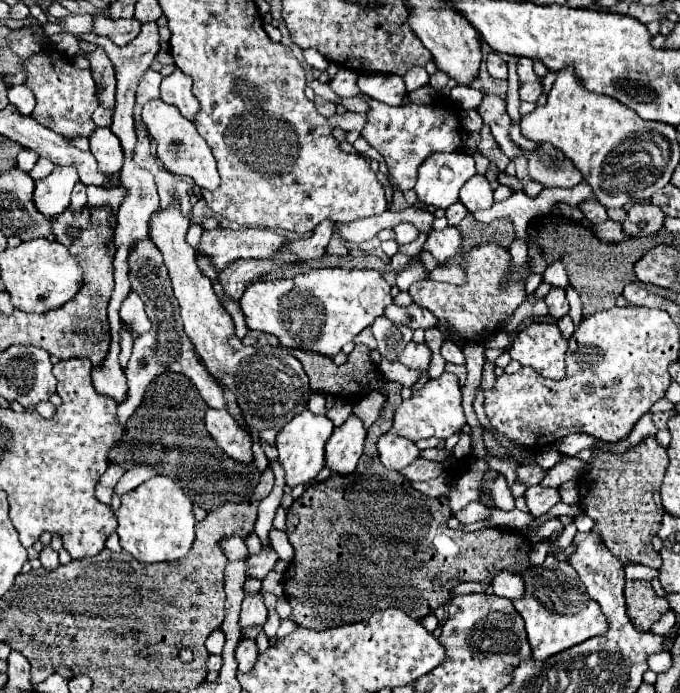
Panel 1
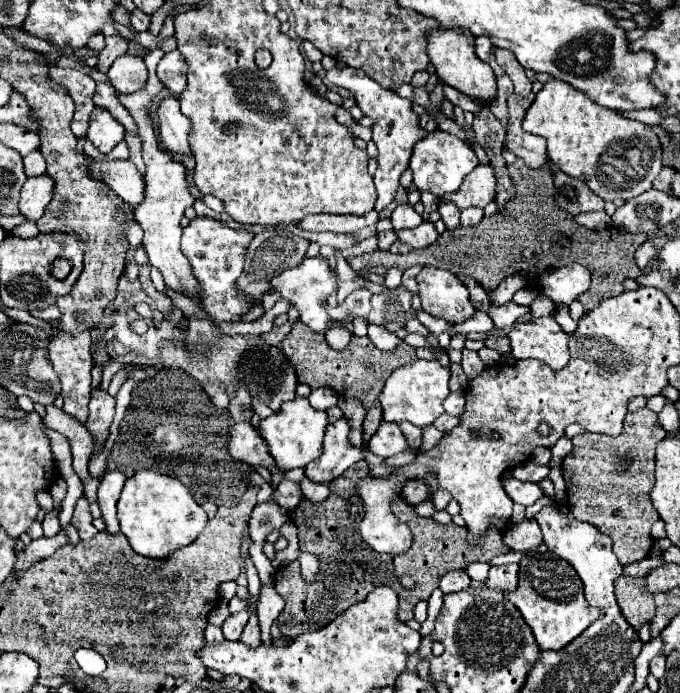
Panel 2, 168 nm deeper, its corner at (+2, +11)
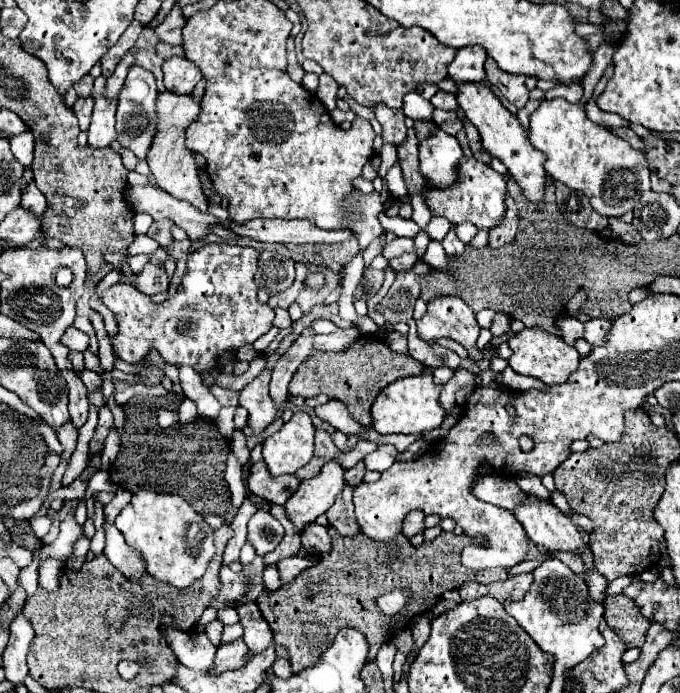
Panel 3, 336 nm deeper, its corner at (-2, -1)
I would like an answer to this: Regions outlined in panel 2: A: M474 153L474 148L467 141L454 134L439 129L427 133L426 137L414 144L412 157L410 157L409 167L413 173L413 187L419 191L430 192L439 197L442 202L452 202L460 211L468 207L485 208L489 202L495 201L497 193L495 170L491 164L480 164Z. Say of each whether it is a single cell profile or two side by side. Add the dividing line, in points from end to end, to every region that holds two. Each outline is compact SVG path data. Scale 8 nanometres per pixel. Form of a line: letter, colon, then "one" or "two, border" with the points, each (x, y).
A: two, border (479, 163), (463, 179), (455, 191), (439, 197)

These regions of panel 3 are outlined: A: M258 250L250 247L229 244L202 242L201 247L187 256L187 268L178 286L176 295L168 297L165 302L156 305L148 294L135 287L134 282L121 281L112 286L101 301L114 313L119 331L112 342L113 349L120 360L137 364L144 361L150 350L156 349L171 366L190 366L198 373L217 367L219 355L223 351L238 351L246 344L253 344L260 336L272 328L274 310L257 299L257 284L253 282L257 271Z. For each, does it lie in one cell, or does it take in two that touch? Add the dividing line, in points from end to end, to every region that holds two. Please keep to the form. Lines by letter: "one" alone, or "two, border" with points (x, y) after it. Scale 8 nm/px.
A: one

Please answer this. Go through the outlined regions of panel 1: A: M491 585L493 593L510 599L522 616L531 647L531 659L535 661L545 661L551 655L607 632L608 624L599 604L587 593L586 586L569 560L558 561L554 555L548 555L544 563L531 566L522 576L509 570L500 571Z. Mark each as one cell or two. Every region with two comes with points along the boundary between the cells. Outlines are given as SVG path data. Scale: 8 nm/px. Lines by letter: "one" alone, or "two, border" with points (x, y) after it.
A: two, border (522, 576), (524, 592), (520, 598), (512, 601)

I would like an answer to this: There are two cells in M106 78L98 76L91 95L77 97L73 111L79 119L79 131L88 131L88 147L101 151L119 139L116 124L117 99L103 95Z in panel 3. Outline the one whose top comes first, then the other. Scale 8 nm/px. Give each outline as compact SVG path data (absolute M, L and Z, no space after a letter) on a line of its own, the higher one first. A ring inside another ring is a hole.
M98 76L93 82L91 95L95 99L91 122L88 130L88 147L101 151L109 148L112 142L119 139L116 124L117 99L103 95L106 78Z
M92 95L77 97L77 100L75 100L73 111L79 119L79 131L86 132L89 130L94 104L95 99L93 99Z

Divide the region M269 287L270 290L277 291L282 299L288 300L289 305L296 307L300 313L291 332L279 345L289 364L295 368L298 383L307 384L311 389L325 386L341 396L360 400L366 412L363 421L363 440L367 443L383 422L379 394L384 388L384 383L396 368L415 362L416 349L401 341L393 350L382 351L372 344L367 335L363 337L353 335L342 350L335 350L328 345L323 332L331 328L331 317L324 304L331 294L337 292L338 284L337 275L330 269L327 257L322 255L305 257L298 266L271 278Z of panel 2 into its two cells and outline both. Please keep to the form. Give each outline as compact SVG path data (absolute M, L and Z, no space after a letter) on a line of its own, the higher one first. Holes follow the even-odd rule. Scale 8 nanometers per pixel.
M317 255L314 257L305 257L298 266L285 270L280 275L271 278L270 290L277 291L282 299L286 299L289 305L296 307L300 313L300 321L313 330L313 332L323 333L331 328L331 317L325 309L327 298L334 292L337 292L337 275L330 269L327 257Z
M300 319L282 340L279 349L282 349L289 364L295 368L298 383L307 384L311 389L325 386L341 396L360 400L366 412L363 421L365 443L372 438L383 422L379 394L388 376L395 372L396 368L401 368L417 359L416 349L406 342L399 342L393 350L382 351L372 344L367 335L363 337L353 335L344 349L335 350L328 345L323 333L313 332Z

